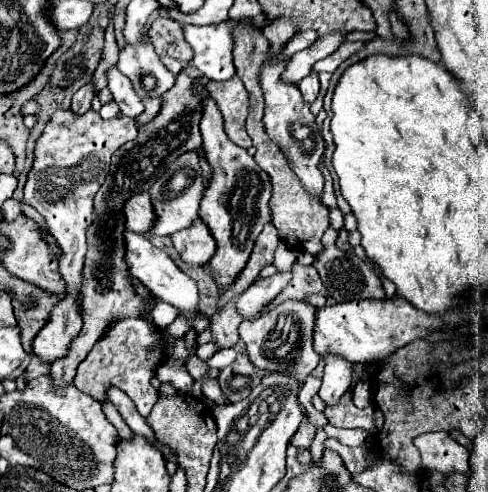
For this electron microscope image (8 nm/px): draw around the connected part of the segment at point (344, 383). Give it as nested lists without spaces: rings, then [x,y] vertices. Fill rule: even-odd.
[[[326,358],[326,368],[322,376],[322,386],[318,390],[318,396],[326,406],[334,406],[342,394],[352,384],[352,370],[350,362],[344,362],[340,358]]]

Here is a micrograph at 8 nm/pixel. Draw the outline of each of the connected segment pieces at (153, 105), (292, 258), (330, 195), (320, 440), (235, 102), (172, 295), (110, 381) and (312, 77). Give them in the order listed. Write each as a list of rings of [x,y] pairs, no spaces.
[[[144,98],[144,112],[136,118],[136,124],[142,126],[142,124],[148,124],[152,118],[156,118],[156,114],[160,114],[162,110],[162,104],[164,104],[164,98]]]
[[[281,241],[280,246],[276,250],[273,264],[279,272],[290,271],[296,261],[297,254],[298,252],[295,249]]]
[[[320,164],[320,170],[324,172],[326,176],[326,190],[324,190],[324,204],[330,206],[330,208],[336,208],[336,196],[334,196],[334,190],[332,190],[332,178],[330,178],[330,172],[324,168],[324,164]]]
[[[322,428],[316,429],[316,436],[310,446],[310,452],[312,454],[312,459],[314,463],[320,466],[321,457],[323,452],[325,451],[324,442],[327,439],[327,435]]]
[[[232,76],[224,82],[208,82],[208,90],[218,102],[218,108],[224,116],[228,138],[242,148],[250,148],[252,140],[244,128],[248,116],[248,92],[244,88],[244,82],[240,82],[238,76]]]
[[[126,230],[124,232],[124,262],[128,264],[128,270],[132,272],[132,276],[140,278],[144,286],[148,286],[148,290],[152,290],[152,294],[156,294],[162,302],[168,302],[176,308],[180,308],[182,316],[188,316],[188,318],[194,318],[194,330],[196,332],[202,332],[204,328],[210,326],[210,320],[204,320],[202,314],[196,312],[196,306],[198,306],[198,288],[196,288],[196,282],[186,276],[174,262],[172,258],[164,252],[164,250],[158,250],[150,244],[150,240],[142,234],[136,234],[136,232],[130,232]]]
[[[128,318],[128,320],[116,322],[116,326],[90,350],[86,360],[78,366],[78,374],[74,380],[76,388],[80,388],[82,392],[90,394],[96,400],[106,400],[106,388],[118,386],[136,404],[136,410],[140,412],[140,416],[146,418],[150,414],[154,402],[158,400],[156,390],[150,384],[150,378],[154,376],[156,368],[164,362],[164,354],[158,348],[152,348],[152,346],[156,346],[156,342],[158,342],[158,338],[148,328],[146,322],[142,322],[138,318]]]
[[[310,72],[310,74],[308,74],[308,76],[298,84],[298,90],[302,92],[302,98],[304,98],[308,104],[312,104],[312,102],[316,100],[316,96],[318,96],[318,90],[320,90],[318,74]]]

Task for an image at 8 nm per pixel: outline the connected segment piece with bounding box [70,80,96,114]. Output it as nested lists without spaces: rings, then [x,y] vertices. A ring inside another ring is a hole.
[[[90,80],[86,86],[82,86],[74,96],[72,96],[72,110],[76,114],[80,112],[86,112],[90,106],[92,106],[92,98],[96,96],[96,90],[94,90],[94,82]]]

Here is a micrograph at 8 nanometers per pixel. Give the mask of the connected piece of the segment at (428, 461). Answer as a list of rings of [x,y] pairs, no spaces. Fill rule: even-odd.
[[[430,432],[414,438],[416,448],[422,454],[426,472],[466,472],[470,470],[468,450],[454,442],[448,432]]]

